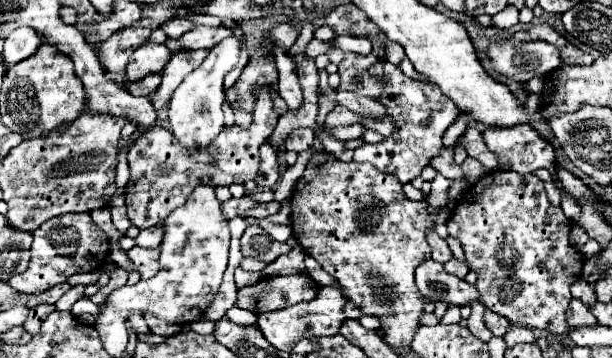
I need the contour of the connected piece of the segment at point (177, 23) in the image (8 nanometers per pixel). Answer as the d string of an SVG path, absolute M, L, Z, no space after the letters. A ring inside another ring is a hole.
M169 19L161 25L161 29L171 37L171 39L179 39L187 29L193 29L191 23L185 23L185 19Z

